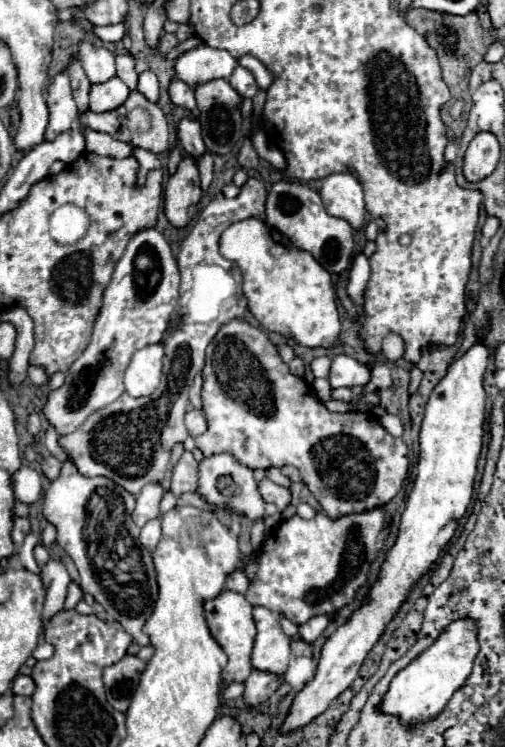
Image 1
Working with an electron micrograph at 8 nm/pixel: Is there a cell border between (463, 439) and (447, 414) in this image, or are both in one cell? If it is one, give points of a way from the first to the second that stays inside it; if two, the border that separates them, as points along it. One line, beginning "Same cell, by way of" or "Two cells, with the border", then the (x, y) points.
Same cell, by way of (458, 426)

